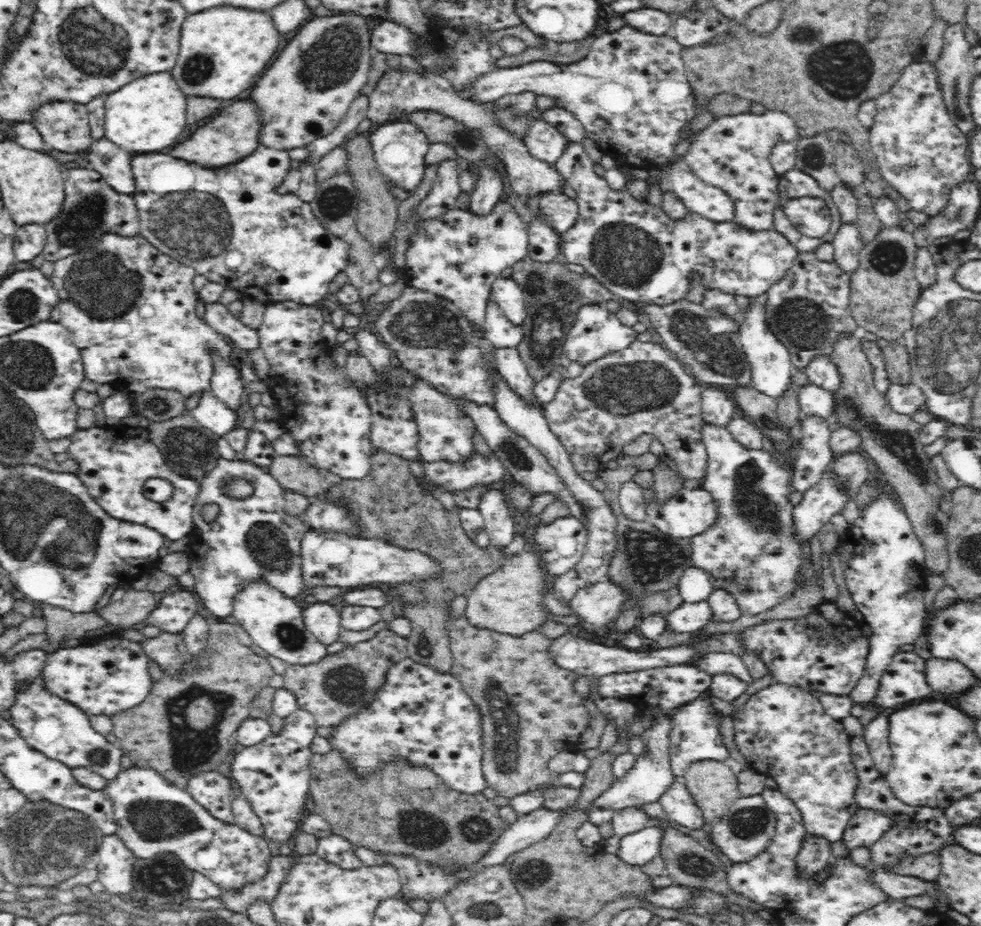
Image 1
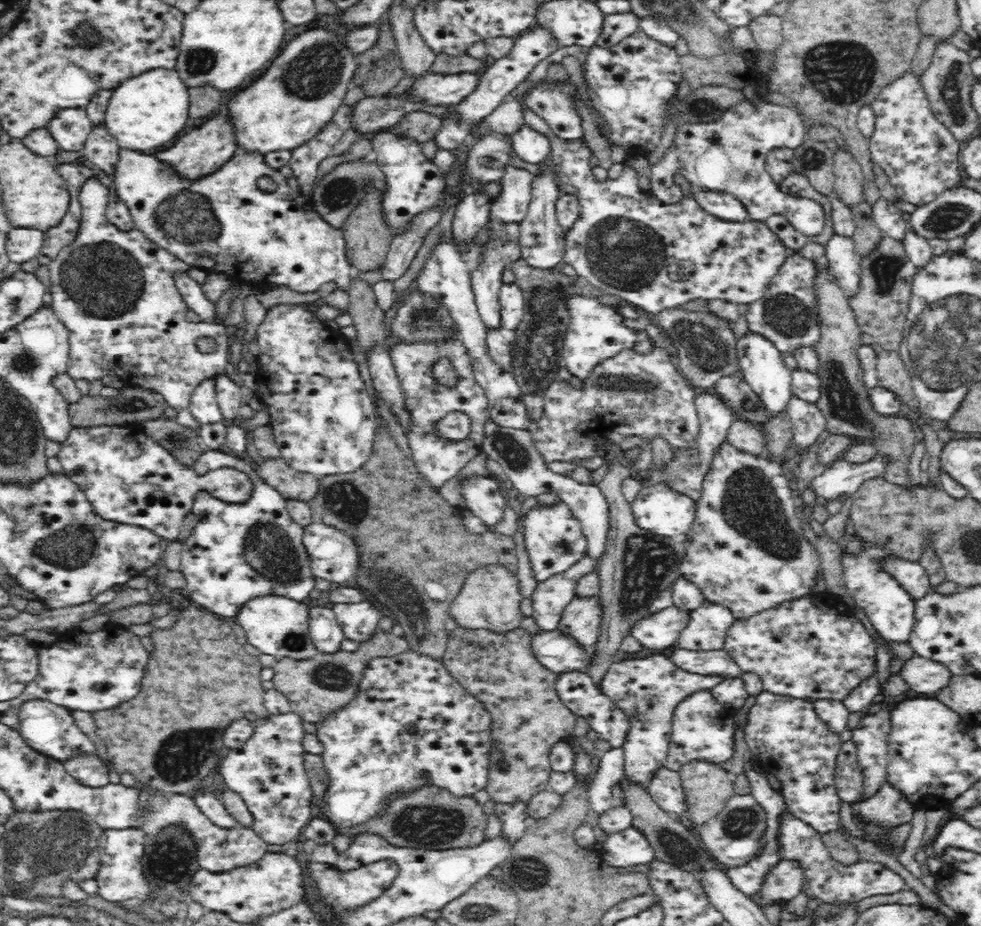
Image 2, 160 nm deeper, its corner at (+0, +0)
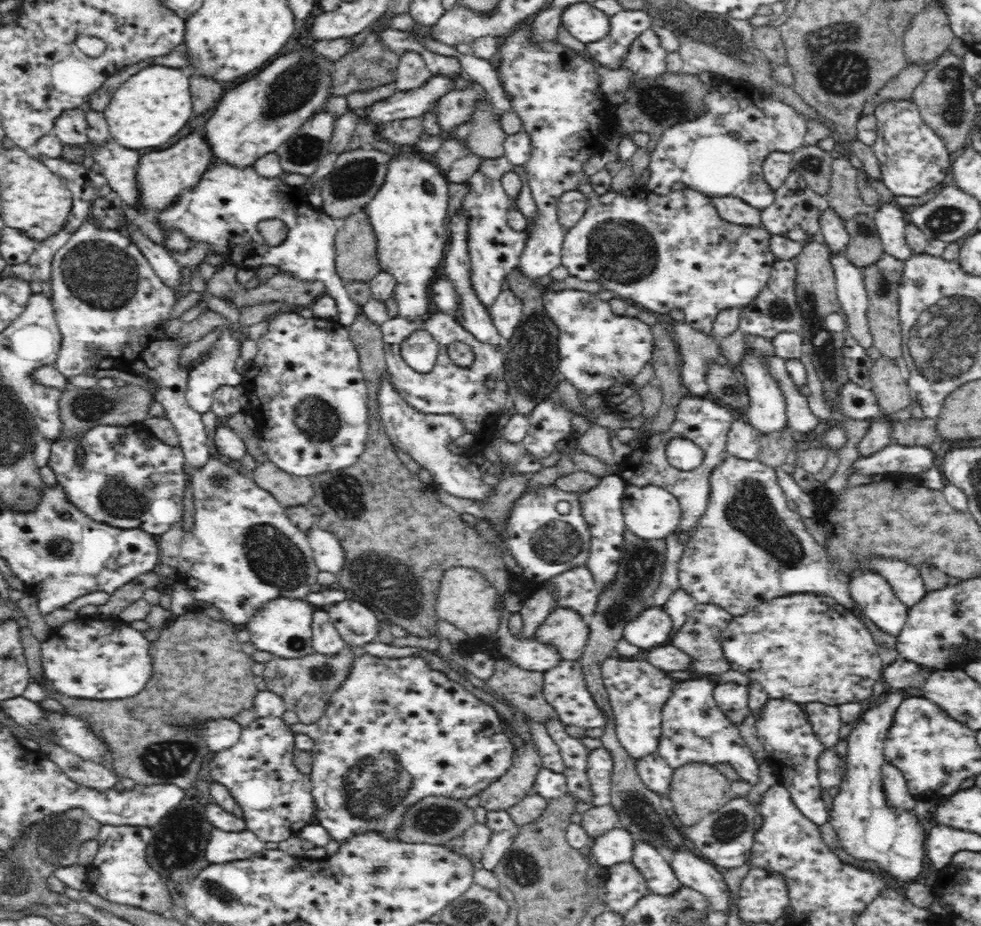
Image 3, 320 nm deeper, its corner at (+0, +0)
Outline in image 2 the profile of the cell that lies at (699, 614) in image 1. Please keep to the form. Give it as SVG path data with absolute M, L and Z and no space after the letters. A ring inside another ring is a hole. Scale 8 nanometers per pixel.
M676 605L662 609L656 614L649 614L642 618L638 624L631 628L630 634L640 641L640 644L646 649L663 649L672 645L676 645L678 637L682 634L682 630L690 624L690 609L680 609Z

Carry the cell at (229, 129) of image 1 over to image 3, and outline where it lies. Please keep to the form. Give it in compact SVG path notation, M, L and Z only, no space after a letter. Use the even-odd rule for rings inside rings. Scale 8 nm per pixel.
M192 132L186 138L178 140L172 148L162 152L150 152L140 158L139 188L144 207L163 209L170 201L182 192L194 188L207 174L207 170L214 163L214 147L202 132Z

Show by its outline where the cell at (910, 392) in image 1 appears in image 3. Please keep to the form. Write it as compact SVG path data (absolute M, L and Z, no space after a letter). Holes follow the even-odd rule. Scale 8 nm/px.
M850 382L840 393L842 393L840 405L844 409L844 414L850 418L870 420L870 418L881 419L887 415L880 405L878 395L871 388L867 389Z

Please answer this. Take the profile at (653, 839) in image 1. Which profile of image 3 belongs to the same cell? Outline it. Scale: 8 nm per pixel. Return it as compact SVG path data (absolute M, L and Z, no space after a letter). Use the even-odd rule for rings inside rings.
M617 826L596 838L591 853L605 871L614 864L631 862L636 846L636 836L622 826Z

